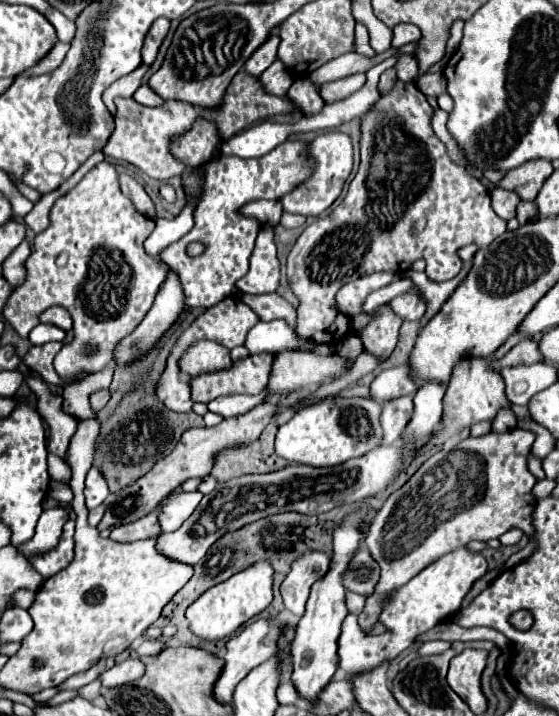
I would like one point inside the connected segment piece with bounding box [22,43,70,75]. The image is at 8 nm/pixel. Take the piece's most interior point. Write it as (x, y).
(52, 61)

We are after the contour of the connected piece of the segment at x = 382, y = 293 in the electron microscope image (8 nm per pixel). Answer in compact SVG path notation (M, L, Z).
M404 279L404 281L394 281L390 285L382 287L382 289L376 289L362 303L362 311L370 313L370 311L374 311L374 309L378 309L378 307L382 307L386 303L390 303L396 295L400 295L404 291L412 291L412 287L414 287L414 283L410 279Z

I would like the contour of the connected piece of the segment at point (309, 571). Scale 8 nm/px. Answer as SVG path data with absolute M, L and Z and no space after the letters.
M308 551L292 563L290 573L286 575L280 591L284 597L284 607L294 615L302 617L308 601L308 591L324 571L328 571L330 557L322 551Z

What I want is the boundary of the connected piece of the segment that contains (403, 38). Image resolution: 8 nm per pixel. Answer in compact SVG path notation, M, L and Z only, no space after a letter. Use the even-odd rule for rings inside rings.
M400 23L400 25L394 27L394 41L392 41L392 47L400 47L400 45L404 45L404 43L412 43L414 37L422 37L420 27L410 25L410 23Z

